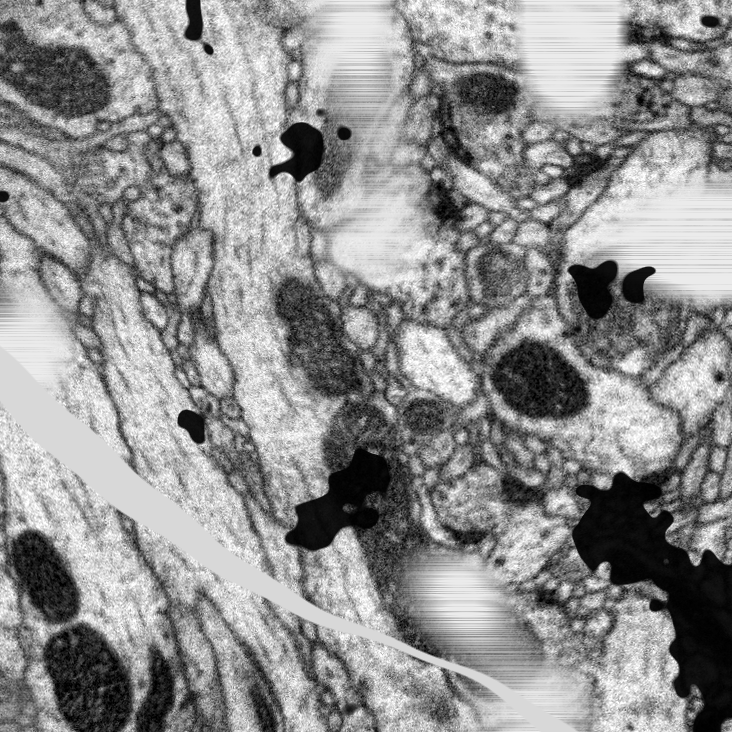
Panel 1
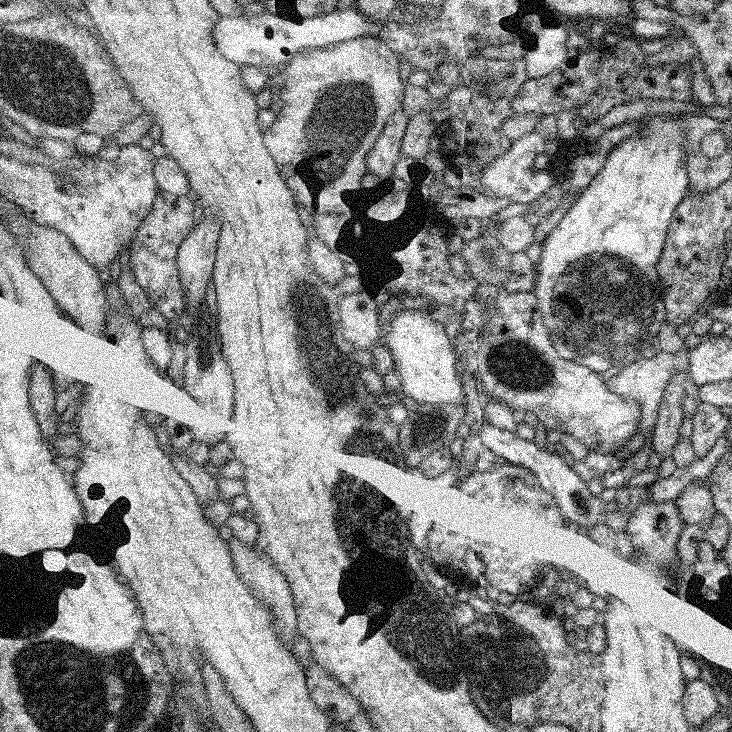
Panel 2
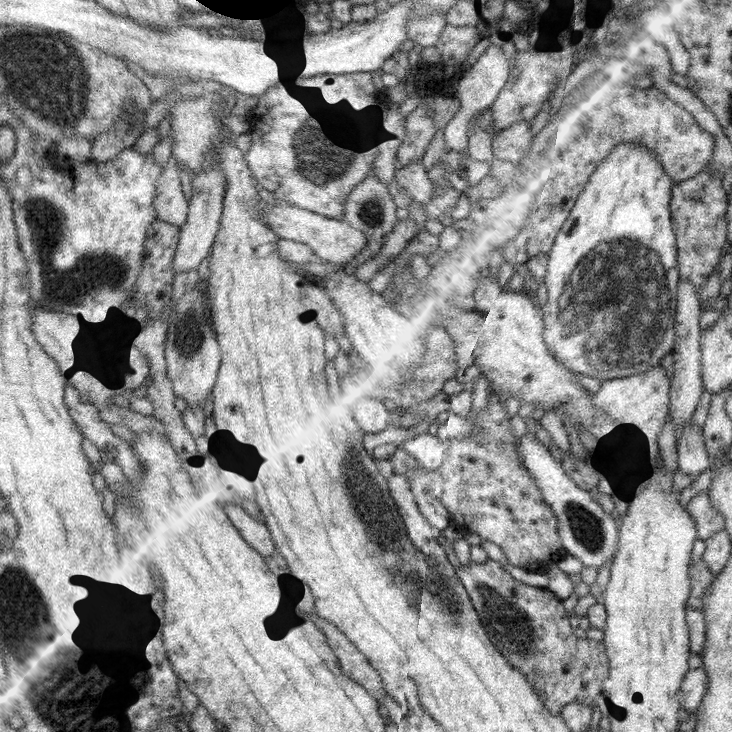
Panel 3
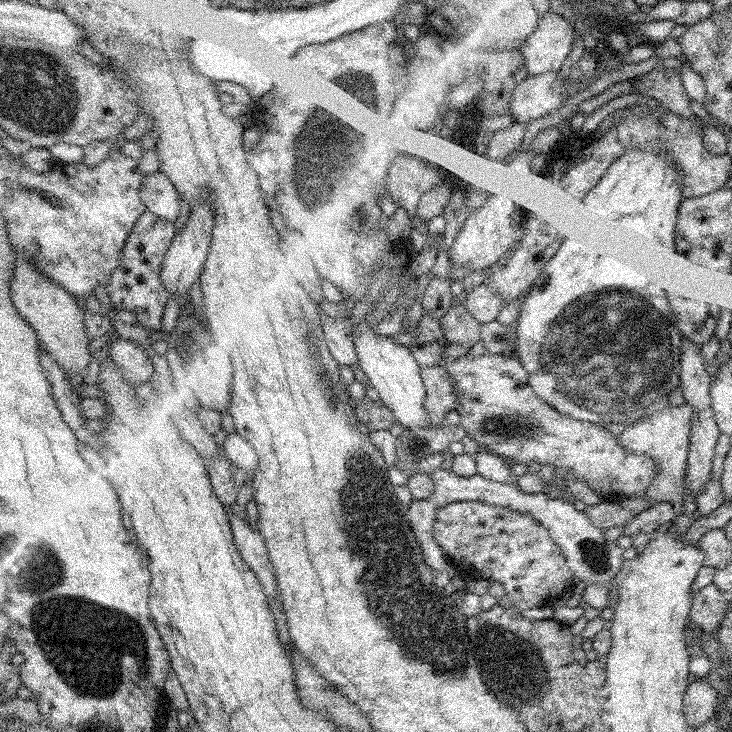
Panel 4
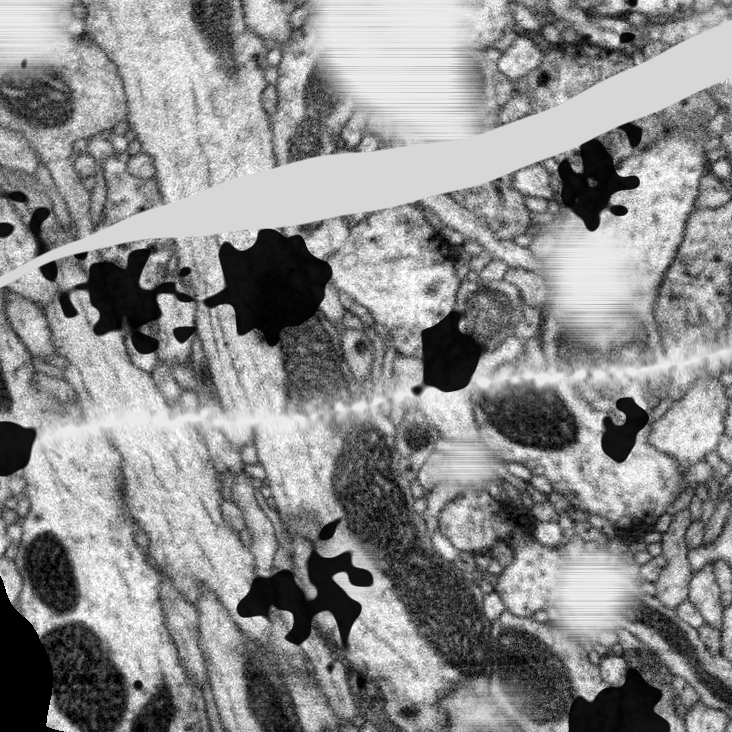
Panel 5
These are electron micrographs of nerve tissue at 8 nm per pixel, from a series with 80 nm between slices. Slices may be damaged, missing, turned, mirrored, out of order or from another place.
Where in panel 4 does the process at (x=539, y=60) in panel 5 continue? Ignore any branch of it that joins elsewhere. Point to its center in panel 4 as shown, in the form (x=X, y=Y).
(x=548, y=50)

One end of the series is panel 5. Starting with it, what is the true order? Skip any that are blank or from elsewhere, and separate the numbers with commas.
5, 1, 2, 4, 3

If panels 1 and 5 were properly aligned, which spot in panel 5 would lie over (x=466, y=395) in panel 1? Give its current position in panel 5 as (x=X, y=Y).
(x=455, y=415)

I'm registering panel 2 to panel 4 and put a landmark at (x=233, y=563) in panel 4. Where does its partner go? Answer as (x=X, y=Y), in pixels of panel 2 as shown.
(x=233, y=572)

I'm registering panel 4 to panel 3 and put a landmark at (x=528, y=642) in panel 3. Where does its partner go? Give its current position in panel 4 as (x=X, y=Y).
(x=527, y=675)

